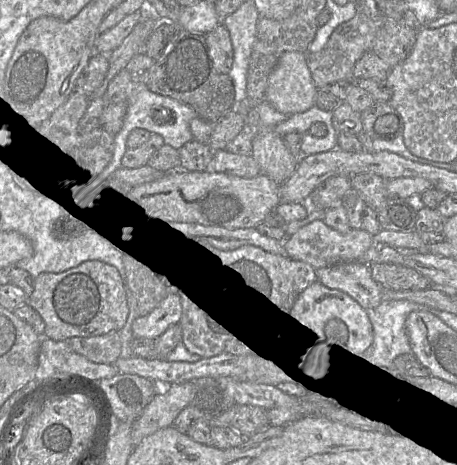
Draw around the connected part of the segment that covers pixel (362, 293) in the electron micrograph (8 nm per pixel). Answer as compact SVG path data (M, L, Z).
M363 261L339 263L315 270L317 281L352 297L364 310L377 308L383 288L374 281L370 265Z

